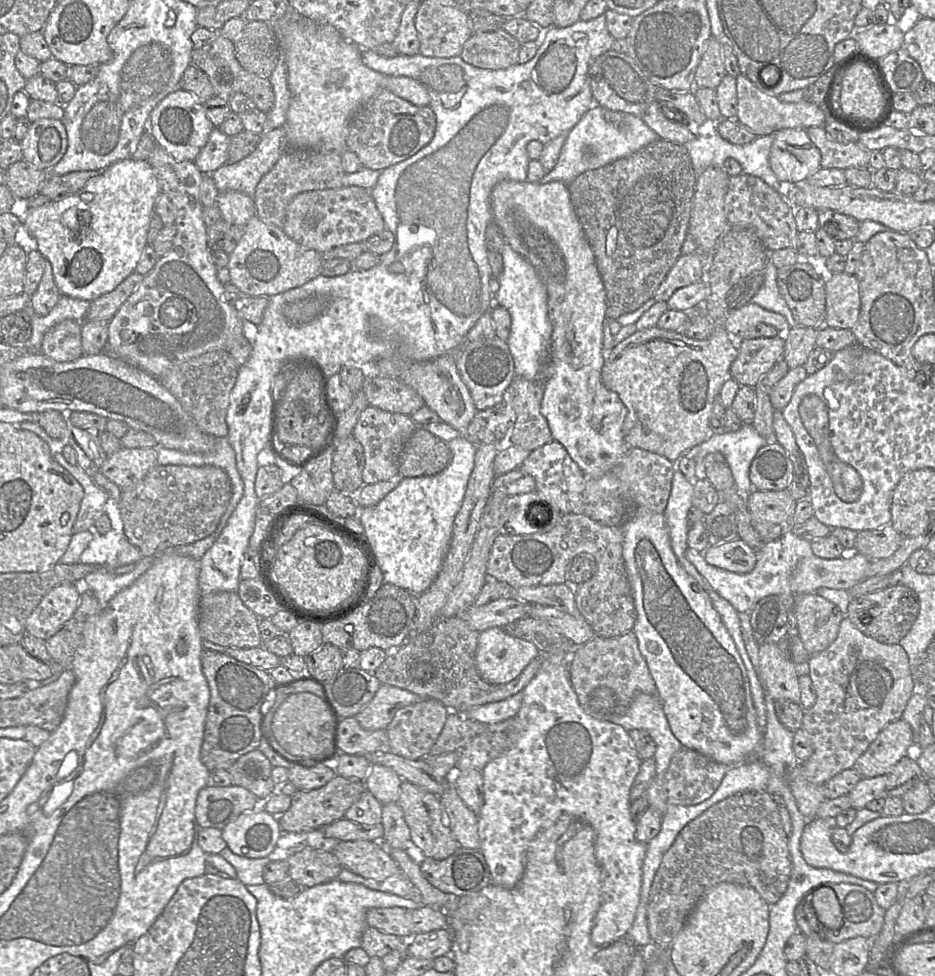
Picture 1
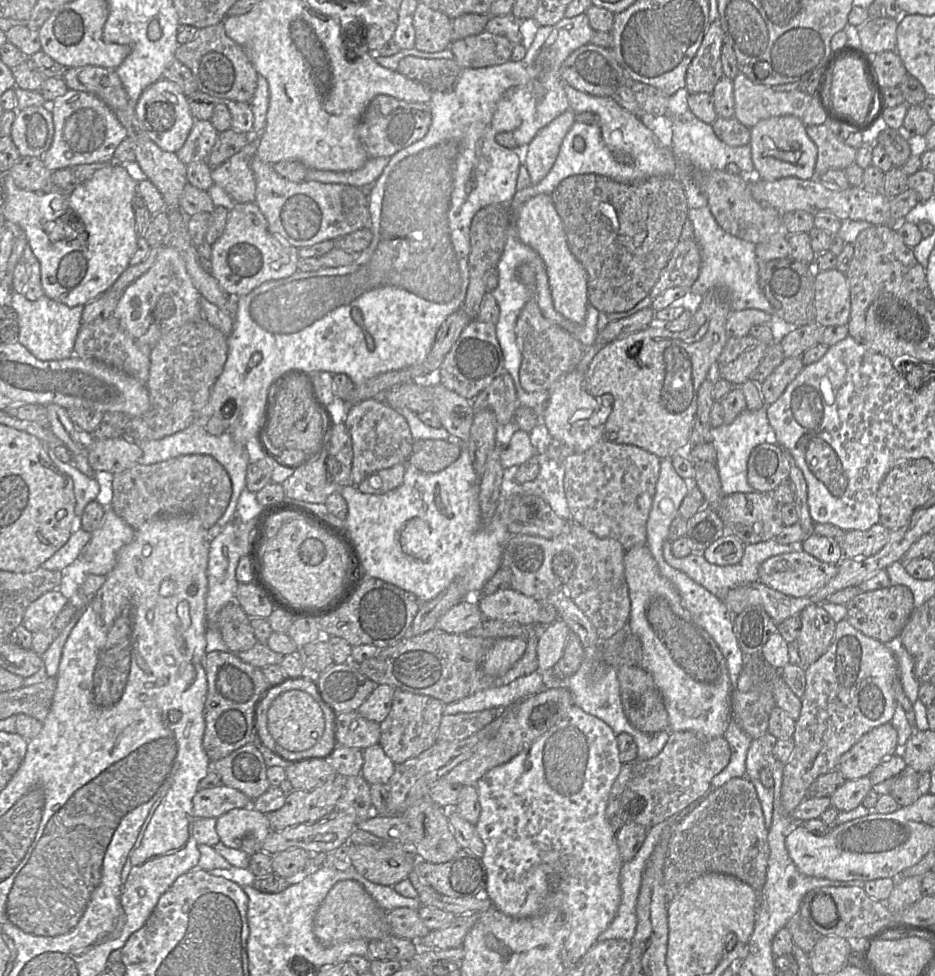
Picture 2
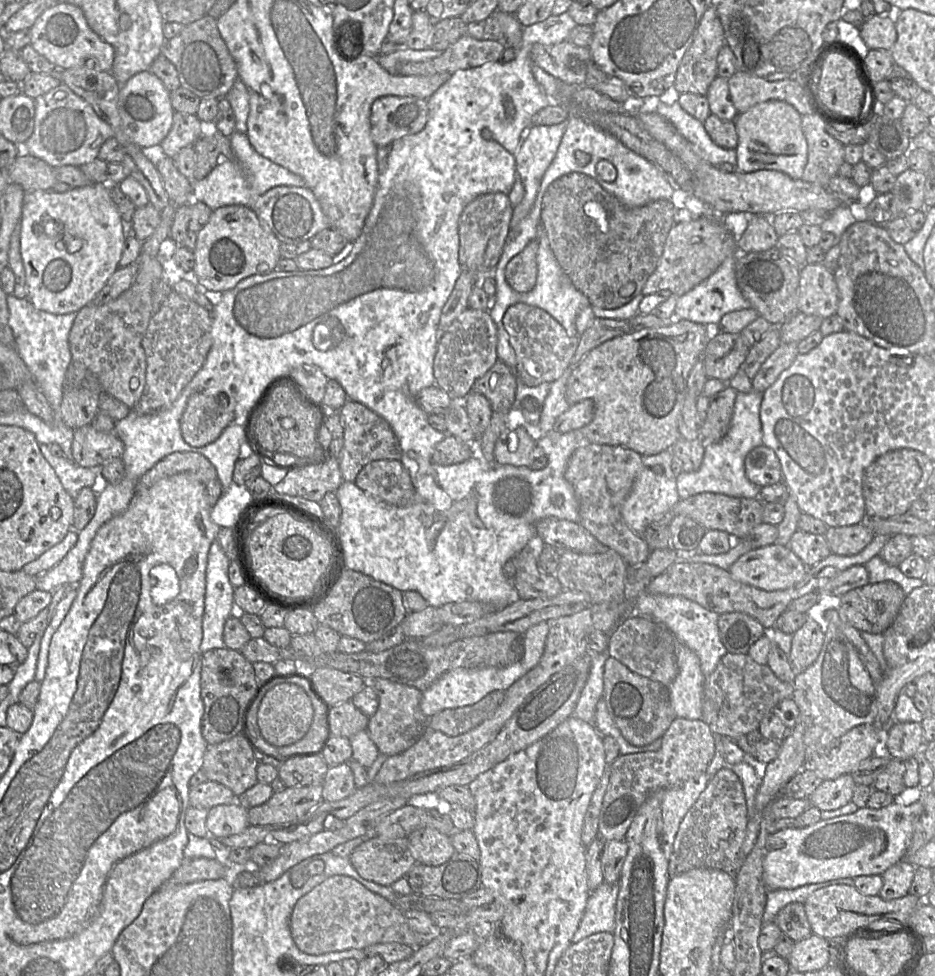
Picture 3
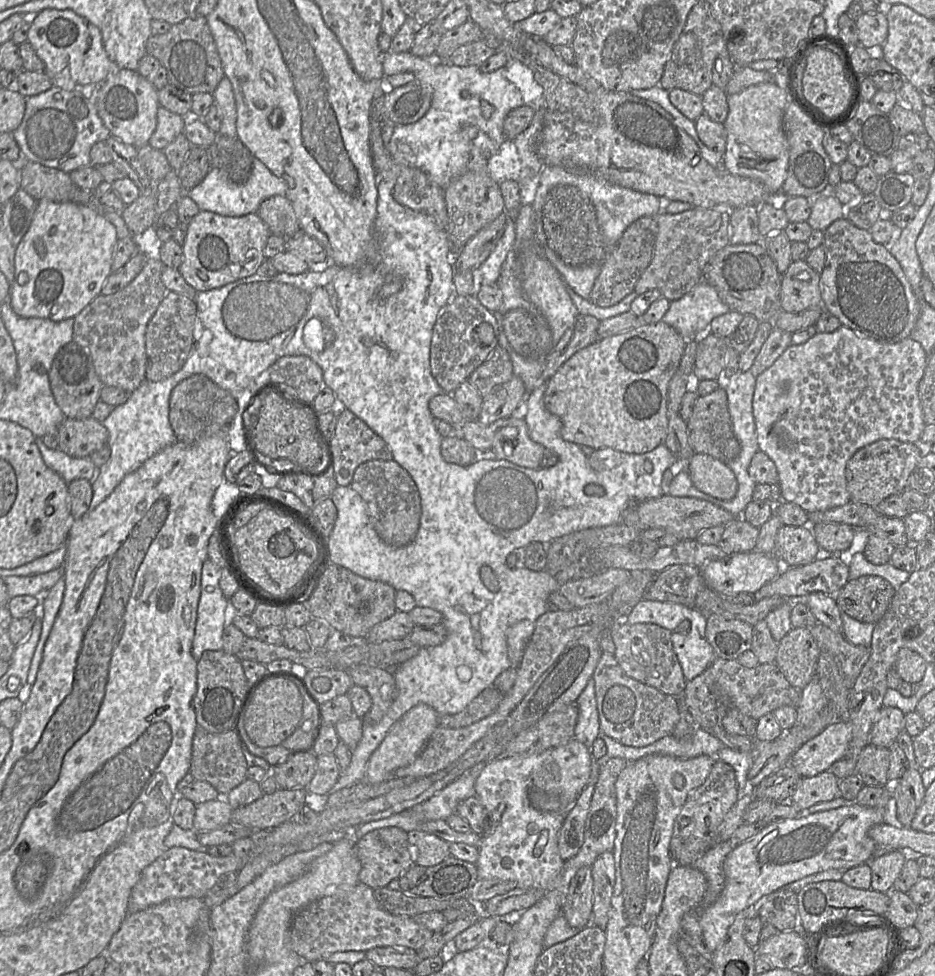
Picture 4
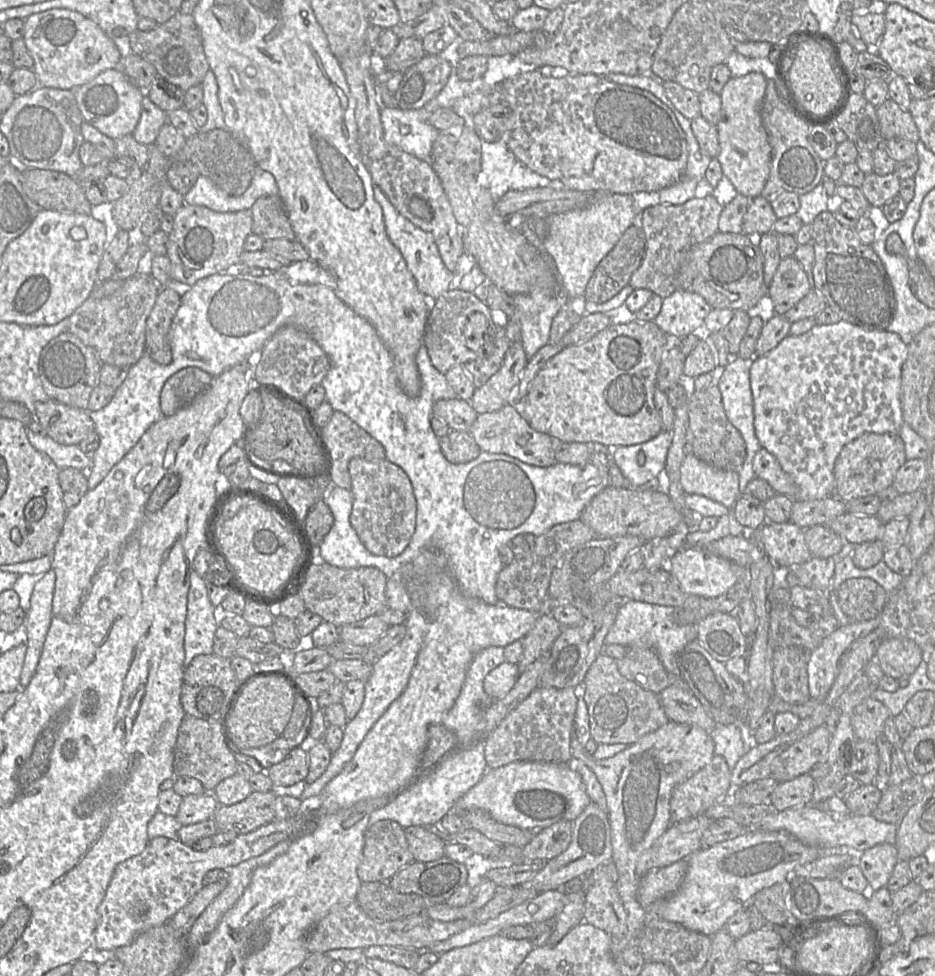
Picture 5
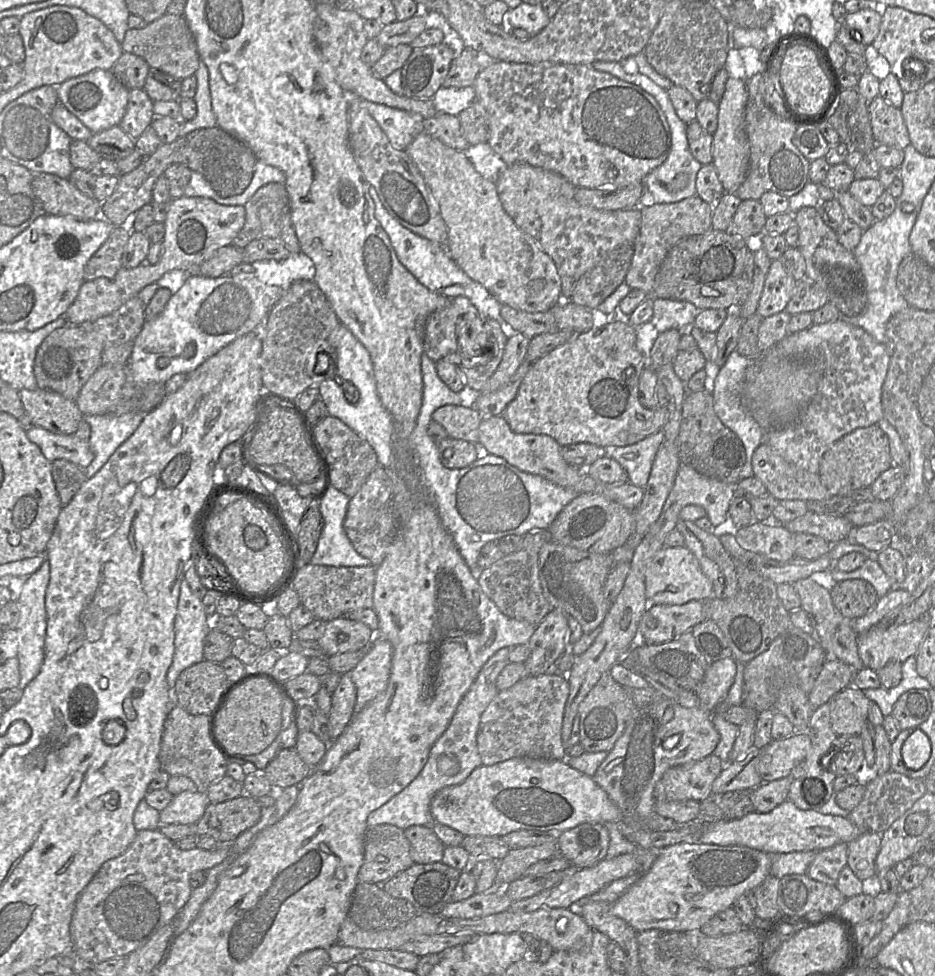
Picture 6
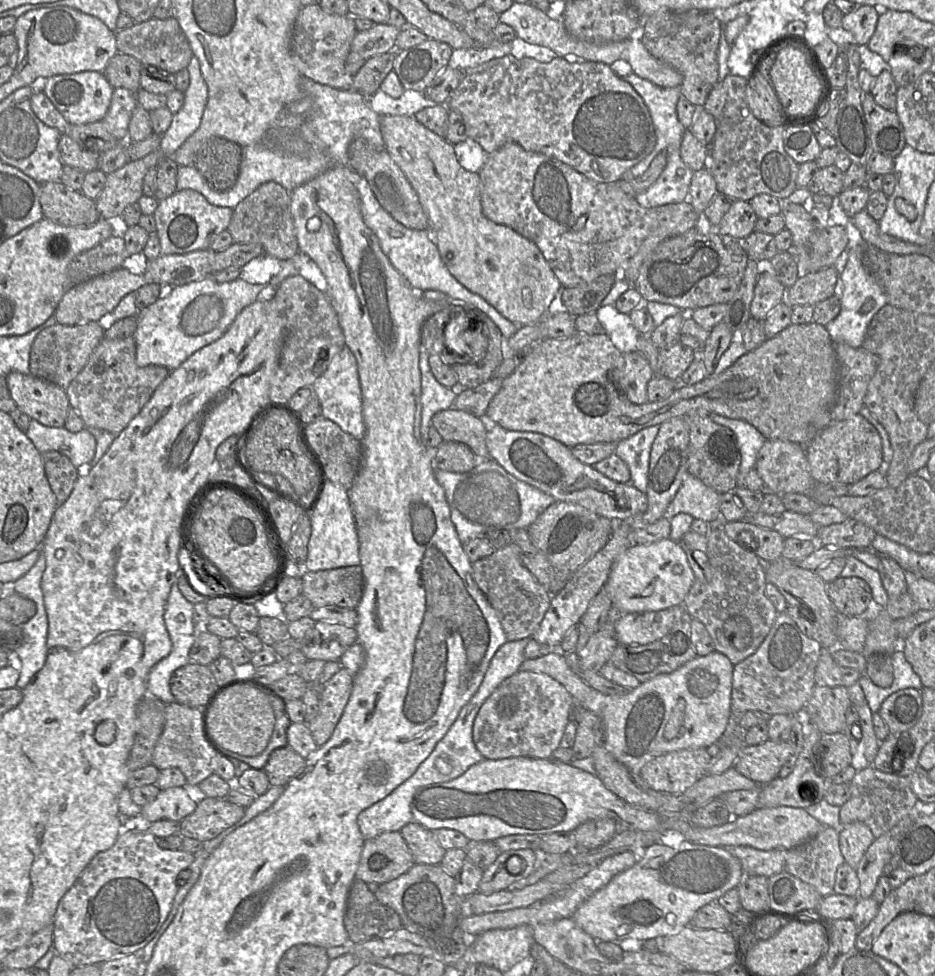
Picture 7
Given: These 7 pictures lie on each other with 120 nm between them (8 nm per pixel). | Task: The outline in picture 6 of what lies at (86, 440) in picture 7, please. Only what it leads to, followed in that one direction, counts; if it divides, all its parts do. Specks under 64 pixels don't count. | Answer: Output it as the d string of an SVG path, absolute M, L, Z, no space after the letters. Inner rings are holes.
M124 413L105 415L84 415L84 419L91 427L90 441L84 441L75 435L63 435L35 426L27 431L28 438L37 444L44 456L53 462L57 459L68 460L85 471L86 478L93 477L109 460L114 452L122 445L139 427L148 413Z

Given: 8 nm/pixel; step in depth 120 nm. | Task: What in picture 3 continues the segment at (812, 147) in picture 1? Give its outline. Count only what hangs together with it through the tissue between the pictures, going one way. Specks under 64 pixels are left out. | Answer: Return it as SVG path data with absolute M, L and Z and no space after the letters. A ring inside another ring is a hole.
M779 100L761 102L734 119L738 134L735 148L739 172L759 170L781 171L793 179L801 179L808 157L808 145L801 125L800 113L790 104Z

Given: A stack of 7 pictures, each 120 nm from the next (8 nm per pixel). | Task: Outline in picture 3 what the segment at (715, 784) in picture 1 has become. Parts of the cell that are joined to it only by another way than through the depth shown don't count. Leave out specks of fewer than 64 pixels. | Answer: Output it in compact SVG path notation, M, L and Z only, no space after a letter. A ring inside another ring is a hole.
M675 717L662 736L662 747L658 751L620 755L617 757L608 765L607 769L609 784L598 816L597 838L607 842L625 838L625 834L636 813L649 795L660 789L675 787L705 773L715 756L715 752L715 734L705 722Z

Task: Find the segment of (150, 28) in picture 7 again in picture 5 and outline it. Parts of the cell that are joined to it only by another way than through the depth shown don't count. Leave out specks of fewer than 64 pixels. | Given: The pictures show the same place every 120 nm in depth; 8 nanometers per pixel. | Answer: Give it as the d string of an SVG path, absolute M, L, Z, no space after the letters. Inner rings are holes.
M178 12L151 31L137 30L130 35L130 45L132 53L151 63L160 77L184 92L192 86L200 85L210 70L203 49L201 33L192 14Z

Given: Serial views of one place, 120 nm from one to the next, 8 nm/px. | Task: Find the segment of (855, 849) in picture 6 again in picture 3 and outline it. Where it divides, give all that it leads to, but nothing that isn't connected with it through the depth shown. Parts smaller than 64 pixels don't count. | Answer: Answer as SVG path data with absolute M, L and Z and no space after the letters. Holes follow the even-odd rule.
M900 861L889 867L881 875L883 885L878 896L885 901L889 901L908 895L915 868L905 861Z

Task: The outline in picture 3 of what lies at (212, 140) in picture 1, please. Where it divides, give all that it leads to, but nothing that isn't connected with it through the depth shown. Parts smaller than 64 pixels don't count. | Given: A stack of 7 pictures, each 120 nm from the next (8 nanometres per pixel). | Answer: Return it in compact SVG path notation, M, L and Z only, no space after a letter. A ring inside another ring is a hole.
M175 111L172 127L160 146L167 156L173 158L182 148L193 146L202 136L201 121L196 115Z

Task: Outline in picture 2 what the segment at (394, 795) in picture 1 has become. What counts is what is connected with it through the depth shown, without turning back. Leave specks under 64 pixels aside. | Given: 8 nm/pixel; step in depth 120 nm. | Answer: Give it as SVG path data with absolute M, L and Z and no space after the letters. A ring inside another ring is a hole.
M379 744L362 750L363 765L361 776L370 784L387 785L394 773L395 764L386 756Z

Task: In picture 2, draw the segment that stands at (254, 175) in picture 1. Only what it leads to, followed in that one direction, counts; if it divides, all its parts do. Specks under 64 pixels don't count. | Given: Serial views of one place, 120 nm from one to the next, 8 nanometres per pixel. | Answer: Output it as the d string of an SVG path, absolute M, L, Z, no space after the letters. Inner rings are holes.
M260 137L212 169L211 176L214 183L223 188L236 203L255 202L256 181L250 163L253 157L257 156L259 143Z

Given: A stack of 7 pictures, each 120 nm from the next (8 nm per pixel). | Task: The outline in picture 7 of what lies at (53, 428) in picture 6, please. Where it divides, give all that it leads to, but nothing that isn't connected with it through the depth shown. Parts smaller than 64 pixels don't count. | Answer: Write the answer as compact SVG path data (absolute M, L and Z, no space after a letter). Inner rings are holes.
M13 371L5 377L21 411L43 425L64 427L71 407L65 389L32 374Z

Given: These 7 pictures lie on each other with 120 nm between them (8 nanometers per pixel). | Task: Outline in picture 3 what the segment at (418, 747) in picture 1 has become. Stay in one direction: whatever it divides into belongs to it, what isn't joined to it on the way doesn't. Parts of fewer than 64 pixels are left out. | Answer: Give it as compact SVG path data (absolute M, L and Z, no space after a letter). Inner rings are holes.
M384 678L366 681L377 694L379 702L377 711L369 717L366 731L381 754L387 757L398 755L415 744L427 727L428 718L420 709L422 692Z

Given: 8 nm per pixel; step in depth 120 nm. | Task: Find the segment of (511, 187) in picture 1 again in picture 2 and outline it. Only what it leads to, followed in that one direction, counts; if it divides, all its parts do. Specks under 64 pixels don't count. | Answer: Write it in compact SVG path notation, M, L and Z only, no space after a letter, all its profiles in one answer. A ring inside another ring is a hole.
M538 194L527 200L513 219L520 240L539 253L543 259L555 310L567 320L582 324L588 302L587 274L570 251L563 222L556 211L550 194ZM575 368L550 390L543 422L553 441L567 451L582 453L604 440L604 426L611 413L613 397L609 394L594 397L584 387L585 372Z

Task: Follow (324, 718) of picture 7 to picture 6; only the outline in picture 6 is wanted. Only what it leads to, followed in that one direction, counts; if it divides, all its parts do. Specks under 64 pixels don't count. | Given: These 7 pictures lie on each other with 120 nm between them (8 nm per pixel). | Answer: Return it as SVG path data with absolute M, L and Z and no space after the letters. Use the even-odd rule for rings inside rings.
M350 672L341 674L339 684L331 694L331 700L332 706L328 718L331 724L330 741L333 742L354 717L357 691Z

